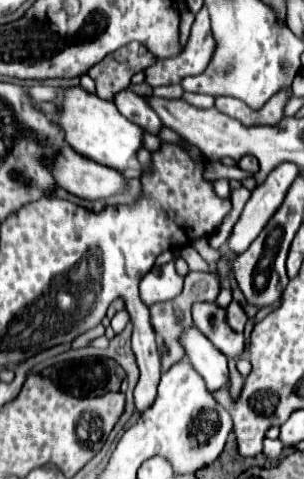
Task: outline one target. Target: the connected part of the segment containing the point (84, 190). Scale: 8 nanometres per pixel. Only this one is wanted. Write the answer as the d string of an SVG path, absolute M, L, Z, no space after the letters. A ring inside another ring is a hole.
M63 147L63 151L55 159L47 159L47 165L53 165L55 183L61 189L95 201L99 197L109 197L123 189L123 177L111 169L75 153L71 147Z

